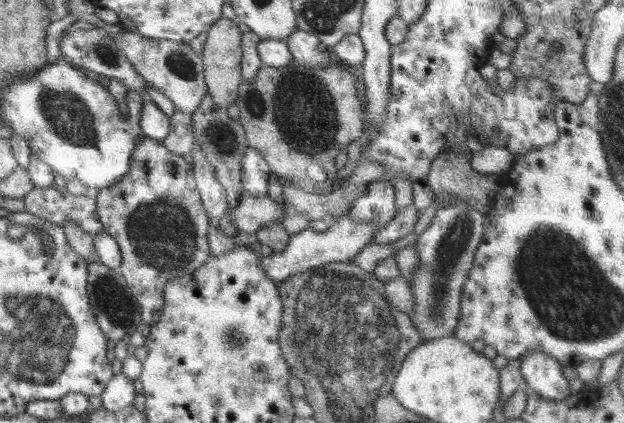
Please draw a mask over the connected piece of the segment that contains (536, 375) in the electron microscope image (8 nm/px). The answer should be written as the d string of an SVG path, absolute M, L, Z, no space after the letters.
M534 351L526 353L521 359L521 374L525 387L538 396L546 397L551 401L561 401L570 396L569 382L564 377L561 364L550 355Z

